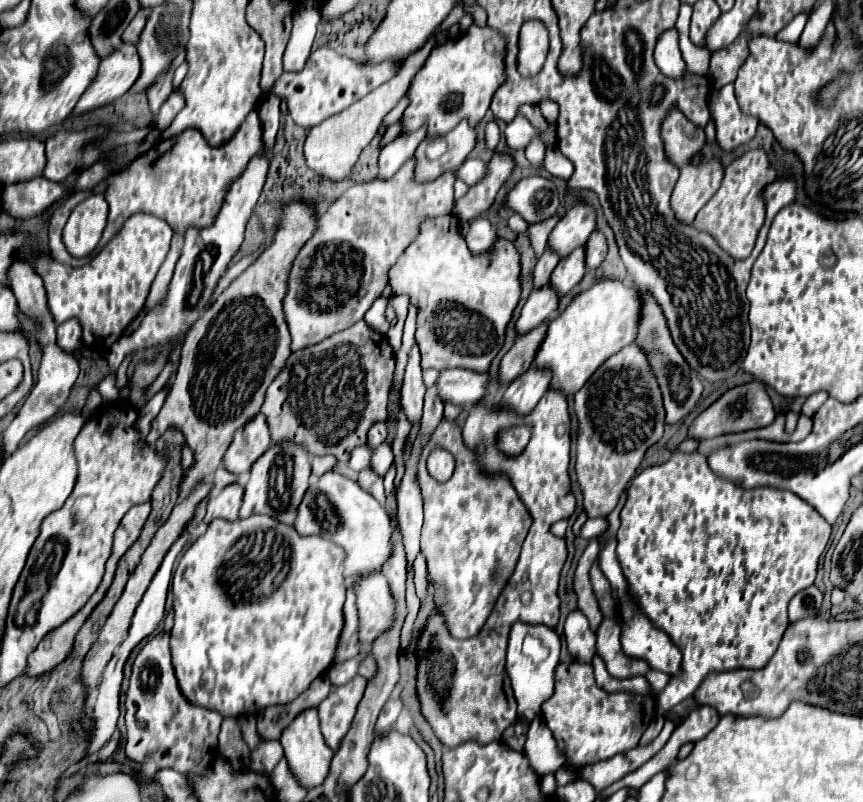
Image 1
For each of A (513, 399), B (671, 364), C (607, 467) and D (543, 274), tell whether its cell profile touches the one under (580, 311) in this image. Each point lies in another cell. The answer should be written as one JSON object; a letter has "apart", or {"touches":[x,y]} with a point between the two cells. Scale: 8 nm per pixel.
{"A":{"touches":[548,371]},"B":{"touches":[640,317]},"C":{"touches":[601,364]},"D":"apart"}

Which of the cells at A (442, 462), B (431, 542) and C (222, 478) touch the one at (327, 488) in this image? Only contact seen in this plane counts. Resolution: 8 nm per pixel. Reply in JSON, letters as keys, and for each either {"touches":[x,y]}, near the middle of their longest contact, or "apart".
{"A":"apart","B":"apart","C":"apart"}

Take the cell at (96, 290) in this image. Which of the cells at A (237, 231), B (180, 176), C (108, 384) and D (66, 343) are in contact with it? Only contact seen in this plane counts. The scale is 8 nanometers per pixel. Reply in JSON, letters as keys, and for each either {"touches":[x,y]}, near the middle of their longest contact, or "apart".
{"A":{"touches":[116,341]},"B":{"touches":[130,216]},"C":"apart","D":{"touches":[79,326]}}

